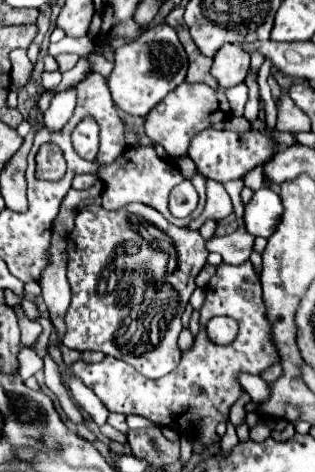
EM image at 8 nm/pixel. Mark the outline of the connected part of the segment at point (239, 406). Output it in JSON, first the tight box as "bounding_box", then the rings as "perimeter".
{"bounding_box":[229,390,251,427],"perimeter":[[[243,390],[240,398],[235,402],[235,404],[231,407],[229,412],[229,419],[231,423],[237,427],[246,418],[246,411],[244,410],[244,406],[251,401],[249,394]]]}

